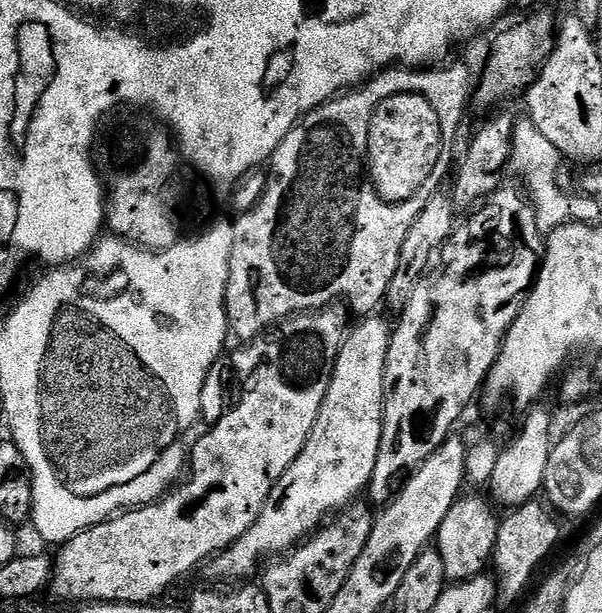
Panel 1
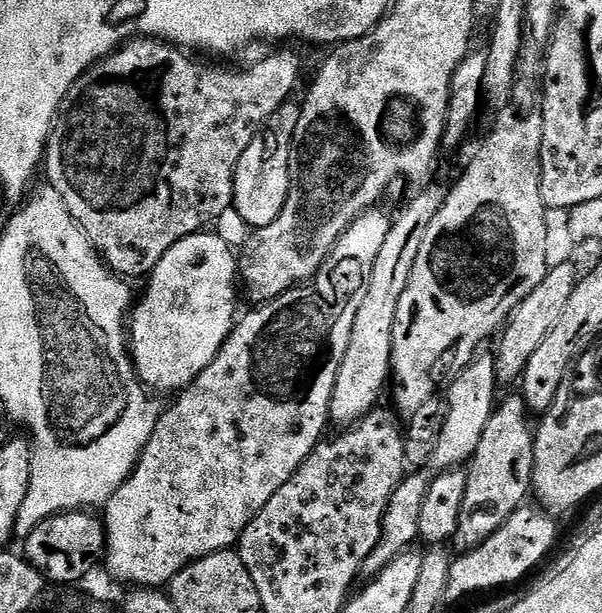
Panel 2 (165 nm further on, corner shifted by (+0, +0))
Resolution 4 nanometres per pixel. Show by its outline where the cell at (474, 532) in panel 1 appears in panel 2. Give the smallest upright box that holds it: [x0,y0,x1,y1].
[454,395,534,550]

